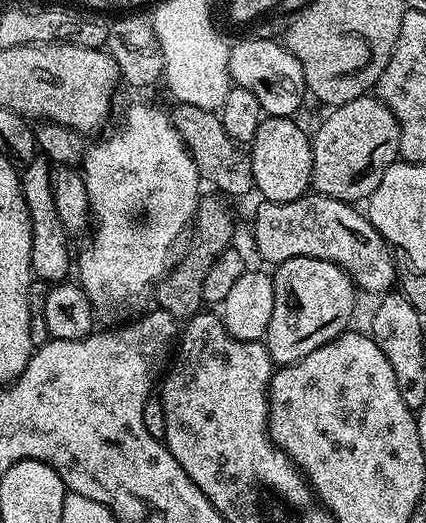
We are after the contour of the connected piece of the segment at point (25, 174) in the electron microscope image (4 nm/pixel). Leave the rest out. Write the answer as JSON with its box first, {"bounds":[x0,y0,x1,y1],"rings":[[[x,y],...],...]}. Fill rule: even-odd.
{"bounds":[20,157,74,285],"rings":[[[38,157],[30,161],[30,165],[23,168],[20,184],[32,226],[32,244],[30,245],[32,274],[49,285],[55,285],[69,278],[68,270],[70,272],[73,270],[74,255],[68,252],[70,232],[62,225],[62,221],[58,221],[58,209],[54,209],[52,171],[48,160]]]}

